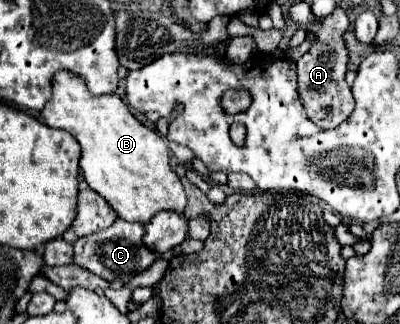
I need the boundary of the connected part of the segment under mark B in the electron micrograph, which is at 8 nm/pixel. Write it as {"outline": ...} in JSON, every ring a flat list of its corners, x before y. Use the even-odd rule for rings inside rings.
{"outline":[[60,71,54,75,52,85,54,95,44,107,42,117,46,125,64,129,76,137,82,147,80,169,86,183,108,201,118,217,146,225,160,211,184,213,184,185,170,167,170,149,162,135,136,121,116,93,100,97,90,95,82,77]]}

